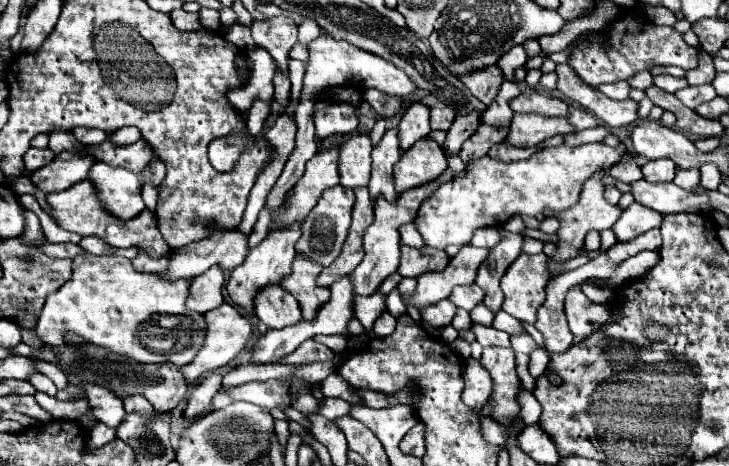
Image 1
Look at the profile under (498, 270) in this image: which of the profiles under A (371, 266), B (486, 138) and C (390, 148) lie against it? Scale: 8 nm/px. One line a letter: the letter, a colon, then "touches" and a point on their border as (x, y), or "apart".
A: apart
B: apart
C: apart

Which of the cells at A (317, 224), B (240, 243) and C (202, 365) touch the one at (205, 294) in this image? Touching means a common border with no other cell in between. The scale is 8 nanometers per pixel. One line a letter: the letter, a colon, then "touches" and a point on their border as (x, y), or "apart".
A: apart
B: touches (208, 269)
C: touches (215, 307)

